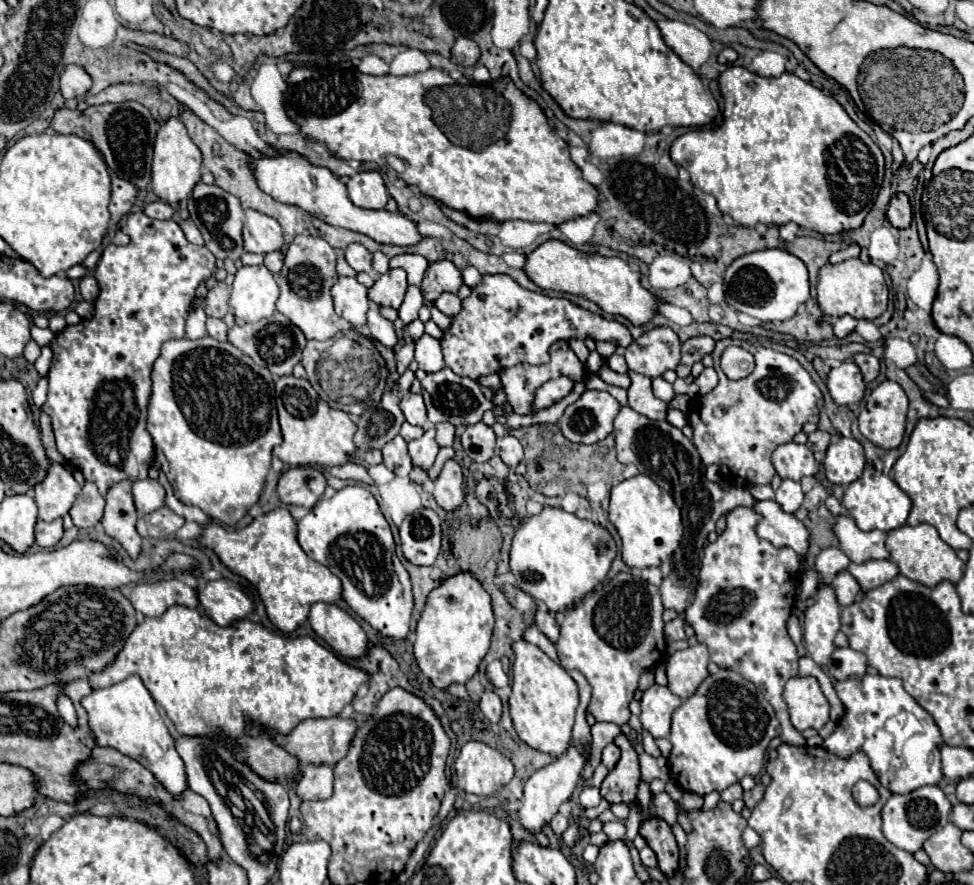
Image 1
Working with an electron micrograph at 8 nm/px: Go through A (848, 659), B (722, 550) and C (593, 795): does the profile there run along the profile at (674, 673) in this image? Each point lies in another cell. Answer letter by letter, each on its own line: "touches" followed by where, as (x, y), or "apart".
A: apart
B: touches (705, 644)
C: apart

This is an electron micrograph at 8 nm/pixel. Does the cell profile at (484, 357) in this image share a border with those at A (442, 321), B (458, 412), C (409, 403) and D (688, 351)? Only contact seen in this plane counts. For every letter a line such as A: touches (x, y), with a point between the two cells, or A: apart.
A: touches (449, 325)
B: touches (461, 376)
C: apart
D: apart

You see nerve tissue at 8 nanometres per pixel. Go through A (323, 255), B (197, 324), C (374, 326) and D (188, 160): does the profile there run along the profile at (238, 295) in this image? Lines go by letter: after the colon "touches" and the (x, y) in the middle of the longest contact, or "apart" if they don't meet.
A: touches (278, 292)
B: apart
C: apart
D: apart

